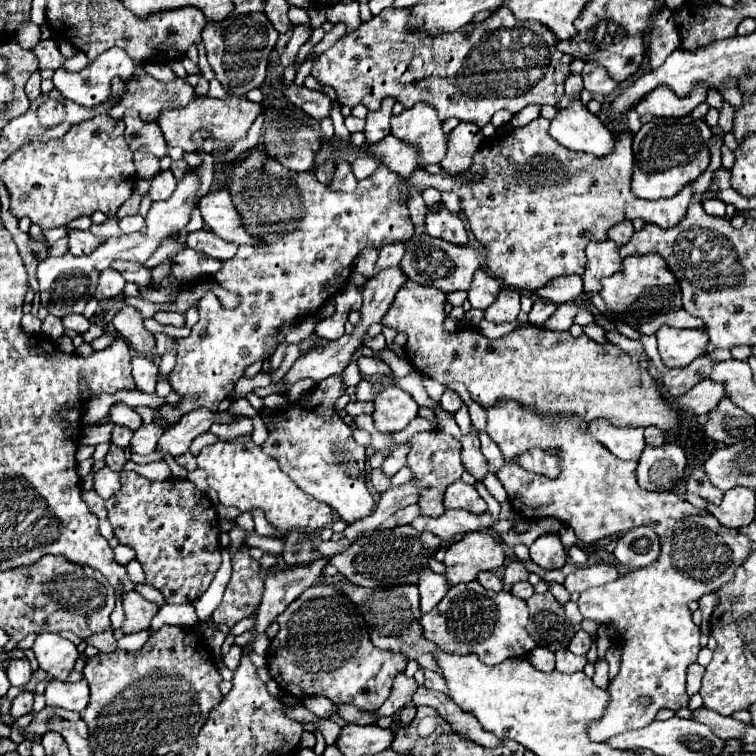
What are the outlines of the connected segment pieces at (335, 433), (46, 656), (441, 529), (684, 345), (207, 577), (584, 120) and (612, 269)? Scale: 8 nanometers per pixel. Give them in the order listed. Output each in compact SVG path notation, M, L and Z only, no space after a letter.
M330 376L322 382L318 382L312 390L304 392L300 400L288 402L284 408L274 410L274 420L268 424L268 438L262 444L262 450L278 460L280 468L310 496L328 502L346 524L352 524L356 520L362 520L370 514L374 508L374 498L366 488L364 478L364 446L356 444L352 430L346 426L346 422L336 414L336 400L346 392L346 384L342 382L342 376Z
M52 632L40 634L32 646L32 652L40 668L62 682L68 680L68 674L74 670L74 664L80 656L70 640Z
M446 510L440 518L418 516L410 526L418 532L432 532L442 540L450 540L454 534L484 530L484 528L490 528L492 524L494 520L490 512L484 512L482 516L472 516L470 512L464 512L464 510Z
M660 326L656 338L660 356L668 368L684 368L698 356L706 354L708 334L700 328Z
M122 472L120 482L120 490L106 500L108 520L114 528L114 536L120 540L120 544L126 544L136 550L136 558L140 560L146 574L146 584L158 588L166 596L168 604L184 604L198 600L208 590L214 574L222 564L220 524L216 506L190 480L168 478L164 482L156 482L136 472Z
M574 100L566 108L558 108L548 134L570 150L594 156L606 156L614 148L614 136L610 130L586 108L582 100Z
M604 240L600 244L588 244L586 248L586 268L582 274L584 292L598 294L600 280L622 270L622 258L616 256L616 244Z

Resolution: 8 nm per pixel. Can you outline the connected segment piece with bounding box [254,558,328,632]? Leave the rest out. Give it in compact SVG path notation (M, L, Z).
M316 558L310 564L302 564L296 568L286 568L270 574L264 580L264 596L258 606L258 624L256 632L266 632L270 622L276 620L284 608L294 602L304 588L318 582L322 568L328 564L328 558Z

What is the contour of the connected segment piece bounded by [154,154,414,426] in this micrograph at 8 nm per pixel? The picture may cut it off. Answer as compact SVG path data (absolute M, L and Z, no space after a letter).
M252 154L232 168L232 188L228 190L240 216L244 216L244 226L254 236L260 236L264 246L240 246L236 256L222 262L222 270L212 276L224 290L238 294L238 308L226 310L208 292L198 302L200 320L188 338L174 340L166 334L156 334L154 352L158 356L168 350L178 352L178 362L168 374L168 380L182 400L160 408L168 426L196 408L216 412L246 368L266 354L264 338L274 334L284 322L292 322L304 314L316 314L328 298L336 296L348 282L354 258L362 248L382 248L414 236L408 208L388 200L388 190L400 176L388 172L382 164L378 164L372 176L360 180L354 192L346 194L320 184L310 172L294 172L278 160L262 158L264 154Z

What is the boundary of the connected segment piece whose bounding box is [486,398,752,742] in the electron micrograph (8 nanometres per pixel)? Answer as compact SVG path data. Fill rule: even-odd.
M506 398L486 408L486 416L488 416L486 432L504 454L504 466L502 470L498 470L496 476L502 482L504 490L508 492L514 512L520 514L522 520L532 520L532 518L538 520L544 516L556 518L572 526L578 540L585 544L592 544L606 536L621 535L636 526L650 526L656 530L662 542L662 552L654 564L646 568L638 568L630 574L624 574L620 580L608 582L606 586L590 588L580 594L578 608L582 616L598 624L612 622L620 632L618 636L620 636L620 648L622 648L620 672L614 678L614 682L608 686L608 692L612 696L608 704L608 712L604 712L604 716L596 724L592 724L590 736L596 742L604 742L610 736L648 726L660 708L670 708L670 710L684 708L688 704L686 670L690 664L696 662L698 652L702 648L700 628L692 624L692 612L688 610L686 602L698 600L700 596L720 588L720 584L726 584L728 580L732 580L734 568L738 568L744 562L744 556L748 556L748 552L752 550L752 542L738 530L722 526L710 512L692 506L690 502L682 500L672 492L642 490L636 482L638 464L616 458L604 444L600 444L594 436L590 436L582 416L570 416L570 414L544 416L544 414L538 414L536 408L524 408L522 404L516 404L516 400L506 400ZM530 448L554 450L560 460L560 474L556 478L546 478L524 470L518 464L518 458ZM640 696L650 696L652 704L642 706L638 702Z

